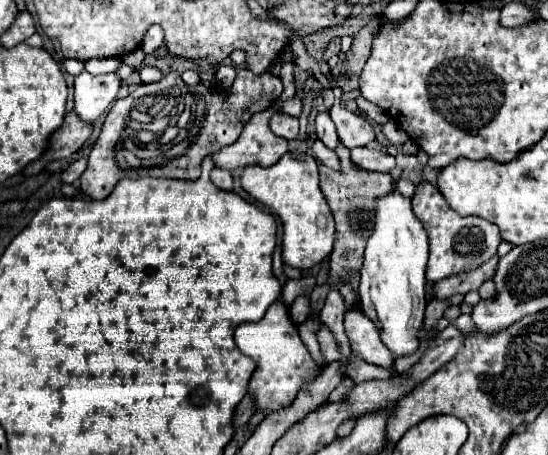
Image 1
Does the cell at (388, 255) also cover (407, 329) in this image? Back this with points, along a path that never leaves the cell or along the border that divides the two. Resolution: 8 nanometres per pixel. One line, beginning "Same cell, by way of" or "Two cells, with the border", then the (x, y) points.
Same cell, by way of (406, 329)

